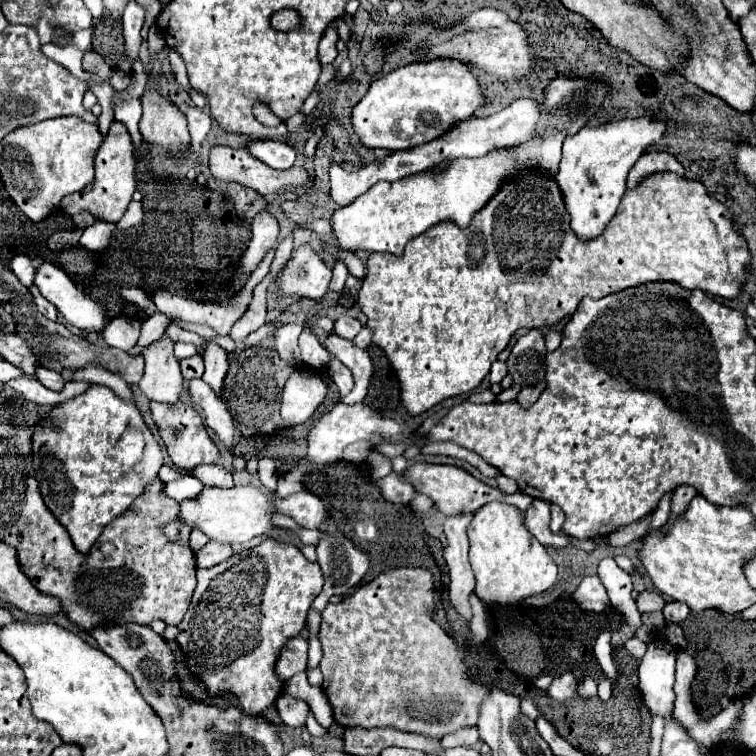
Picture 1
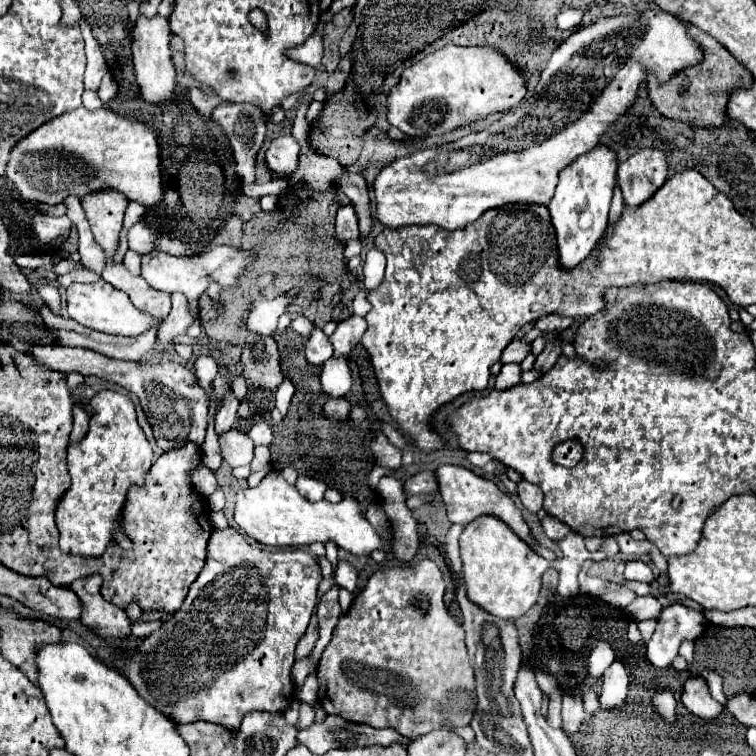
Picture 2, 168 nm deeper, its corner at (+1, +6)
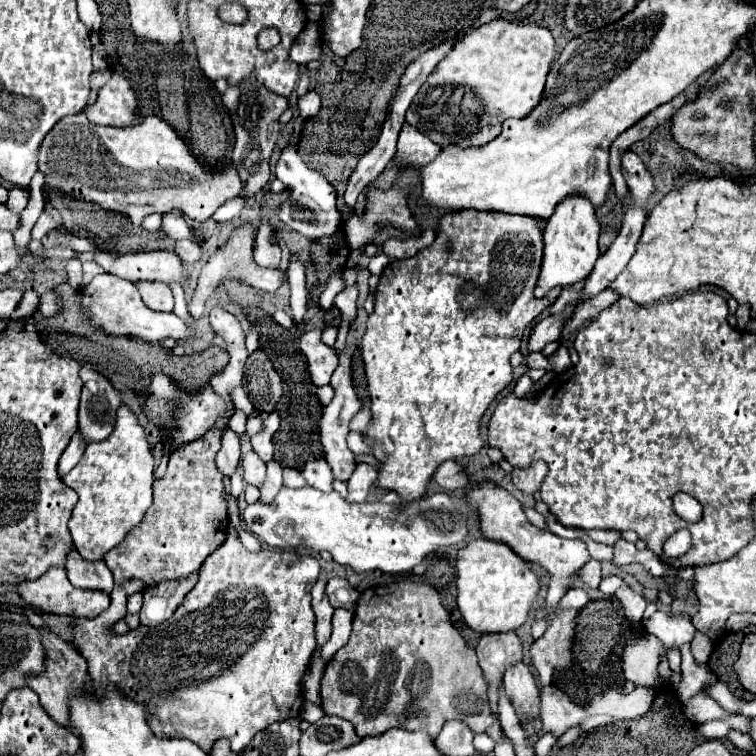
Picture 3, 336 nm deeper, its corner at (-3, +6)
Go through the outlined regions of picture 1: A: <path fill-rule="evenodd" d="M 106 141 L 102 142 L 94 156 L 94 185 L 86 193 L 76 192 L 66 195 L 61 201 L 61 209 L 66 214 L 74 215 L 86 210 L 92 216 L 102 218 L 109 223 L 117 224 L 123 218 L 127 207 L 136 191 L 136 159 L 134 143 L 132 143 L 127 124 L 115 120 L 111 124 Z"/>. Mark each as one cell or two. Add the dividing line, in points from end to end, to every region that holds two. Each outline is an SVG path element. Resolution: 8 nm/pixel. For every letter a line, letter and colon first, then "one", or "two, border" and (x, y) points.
A: one

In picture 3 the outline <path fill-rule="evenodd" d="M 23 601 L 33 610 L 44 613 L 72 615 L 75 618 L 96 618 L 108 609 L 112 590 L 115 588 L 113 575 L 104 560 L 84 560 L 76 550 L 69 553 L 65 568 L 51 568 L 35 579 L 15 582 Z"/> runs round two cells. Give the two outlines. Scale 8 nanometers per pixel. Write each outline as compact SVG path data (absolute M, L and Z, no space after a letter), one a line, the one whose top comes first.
M71 550L66 564L67 577L74 587L112 594L115 588L113 575L104 560L84 560L76 550Z
M51 568L38 578L21 580L15 582L15 585L23 601L37 612L72 615L75 618L96 618L108 609L111 603L109 594L74 587L67 577L66 568Z

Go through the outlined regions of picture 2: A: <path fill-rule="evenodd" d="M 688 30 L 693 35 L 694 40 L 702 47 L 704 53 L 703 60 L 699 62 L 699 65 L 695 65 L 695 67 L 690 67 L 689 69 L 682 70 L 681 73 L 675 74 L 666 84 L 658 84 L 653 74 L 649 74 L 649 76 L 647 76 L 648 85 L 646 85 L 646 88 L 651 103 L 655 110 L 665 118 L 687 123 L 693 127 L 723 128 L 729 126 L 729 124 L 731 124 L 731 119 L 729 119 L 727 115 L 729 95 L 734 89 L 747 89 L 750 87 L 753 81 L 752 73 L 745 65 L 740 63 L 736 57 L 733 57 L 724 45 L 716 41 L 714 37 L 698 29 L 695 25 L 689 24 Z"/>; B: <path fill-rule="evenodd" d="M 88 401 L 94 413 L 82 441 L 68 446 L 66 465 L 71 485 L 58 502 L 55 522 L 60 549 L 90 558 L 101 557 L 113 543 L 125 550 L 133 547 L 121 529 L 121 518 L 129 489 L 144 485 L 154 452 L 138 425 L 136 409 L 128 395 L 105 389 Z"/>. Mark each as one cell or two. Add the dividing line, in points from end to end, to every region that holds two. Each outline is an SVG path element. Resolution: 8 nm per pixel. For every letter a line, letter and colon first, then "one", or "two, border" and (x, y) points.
A: one
B: one

